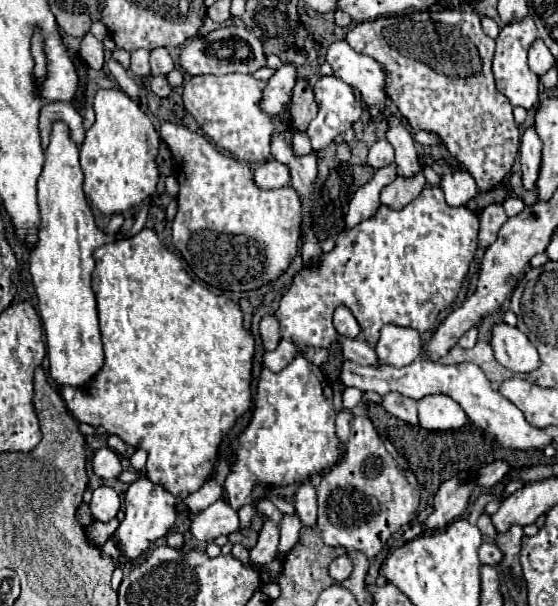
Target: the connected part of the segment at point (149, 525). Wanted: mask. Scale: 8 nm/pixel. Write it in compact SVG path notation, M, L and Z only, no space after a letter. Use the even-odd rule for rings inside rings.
M141 477L129 485L129 489L125 493L125 519L113 533L113 539L115 539L117 547L121 547L121 555L127 561L121 567L133 565L139 557L143 557L149 551L149 547L159 537L167 535L167 531L175 523L175 517L177 517L175 503L179 503L179 501L181 501L179 497L173 497L169 491L165 491L161 485L151 483L147 477Z

